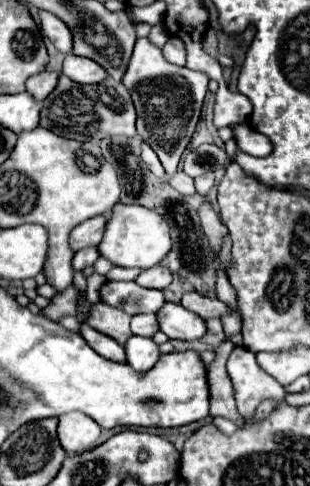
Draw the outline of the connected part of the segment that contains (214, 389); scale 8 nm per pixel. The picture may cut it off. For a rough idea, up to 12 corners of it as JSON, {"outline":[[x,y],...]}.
{"outline":[[231,342],[215,350],[207,366],[211,416],[225,416],[243,424],[235,408],[225,362]]}

